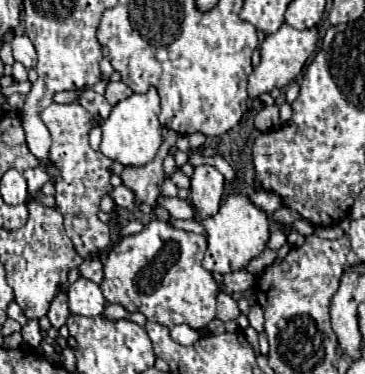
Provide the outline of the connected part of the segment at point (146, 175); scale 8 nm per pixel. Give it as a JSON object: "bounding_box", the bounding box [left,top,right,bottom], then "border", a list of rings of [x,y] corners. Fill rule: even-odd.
{"bounding_box":[121,129,177,205],"border":[[[163,129],[163,143],[161,143],[155,159],[151,163],[147,163],[145,167],[127,167],[121,173],[123,185],[135,193],[137,203],[147,203],[147,205],[157,203],[161,185],[165,181],[163,159],[167,157],[167,153],[175,145],[175,141],[177,141],[177,133],[171,129]]]}

